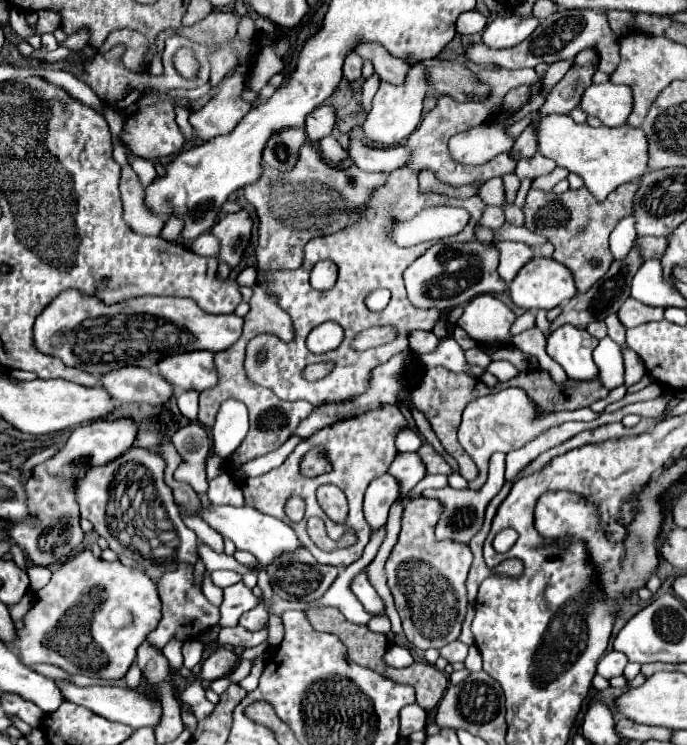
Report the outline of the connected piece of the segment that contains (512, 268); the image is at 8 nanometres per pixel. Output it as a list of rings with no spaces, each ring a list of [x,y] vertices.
[[[500,241],[496,247],[500,249],[498,275],[502,277],[502,281],[510,283],[516,277],[518,269],[530,261],[532,249],[526,243],[516,243],[516,241]]]

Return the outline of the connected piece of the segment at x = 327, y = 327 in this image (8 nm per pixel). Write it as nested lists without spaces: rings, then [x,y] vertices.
[[[328,321],[310,331],[306,345],[312,353],[326,353],[336,349],[340,341],[342,341],[342,327],[334,321]]]

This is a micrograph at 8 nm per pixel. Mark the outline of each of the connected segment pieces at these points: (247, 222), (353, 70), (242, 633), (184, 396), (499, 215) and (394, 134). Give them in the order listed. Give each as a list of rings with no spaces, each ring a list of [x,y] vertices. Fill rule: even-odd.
[[[238,211],[238,213],[230,213],[224,215],[214,227],[212,227],[212,235],[218,237],[220,241],[220,251],[216,255],[216,259],[220,263],[226,263],[230,269],[238,267],[246,247],[250,245],[250,237],[252,237],[252,217],[248,211]]]
[[[350,53],[344,61],[344,77],[348,81],[356,81],[360,79],[360,73],[362,73],[362,59],[356,53]]]
[[[242,625],[220,631],[220,643],[228,643],[234,647],[256,647],[256,645],[264,643],[266,637],[268,637],[266,629],[252,633],[248,629],[242,629]]]
[[[188,389],[188,391],[182,391],[178,395],[178,407],[184,417],[188,417],[190,421],[196,421],[198,416],[198,391],[194,389]]]
[[[488,207],[488,209],[484,211],[484,215],[480,217],[480,221],[478,221],[476,227],[486,227],[486,229],[496,231],[496,229],[500,229],[502,225],[504,225],[504,213],[502,213],[502,209],[498,209],[498,207]]]
[[[418,65],[418,69],[412,67],[402,85],[390,85],[386,81],[380,81],[380,87],[372,99],[372,109],[362,127],[370,143],[376,143],[380,147],[402,145],[410,137],[410,133],[418,127],[420,115],[422,115],[422,99],[426,93],[426,81],[424,81],[422,69],[424,69],[422,65]]]

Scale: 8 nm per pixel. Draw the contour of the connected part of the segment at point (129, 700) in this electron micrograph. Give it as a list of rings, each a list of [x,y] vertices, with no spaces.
[[[56,681],[62,697],[70,703],[76,703],[76,705],[82,705],[90,711],[94,711],[96,715],[102,715],[110,721],[118,721],[118,723],[124,723],[124,725],[130,725],[132,729],[140,729],[140,727],[154,727],[158,721],[160,721],[160,705],[144,695],[144,693],[138,693],[138,691],[128,691],[128,689],[122,689],[122,687],[112,687],[112,685],[90,685],[90,687],[78,687],[70,681]]]

